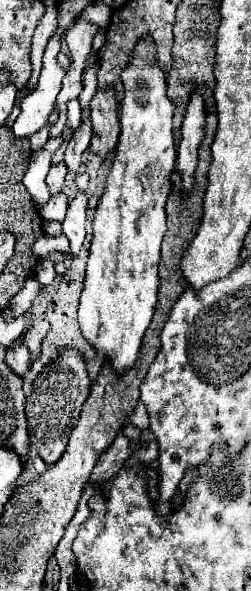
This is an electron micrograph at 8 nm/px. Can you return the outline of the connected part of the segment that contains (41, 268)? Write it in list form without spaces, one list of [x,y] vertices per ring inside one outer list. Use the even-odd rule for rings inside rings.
[[[41,261],[35,269],[35,277],[39,279],[39,283],[53,283],[57,279],[57,271],[55,271],[55,263],[53,261]]]

